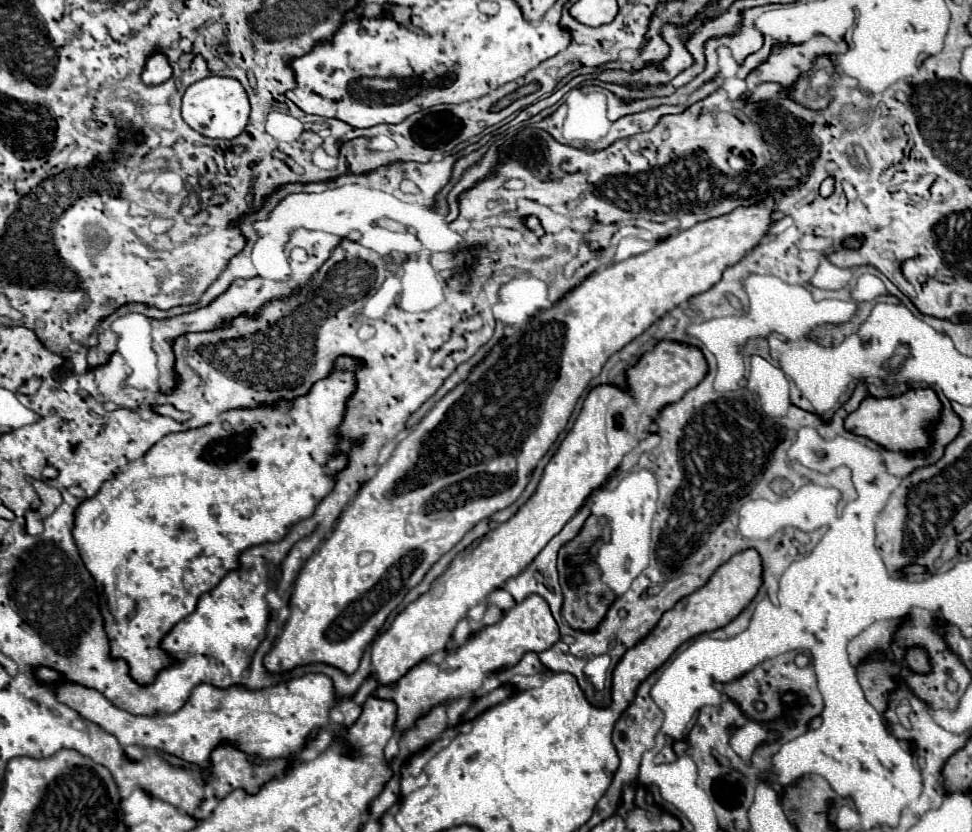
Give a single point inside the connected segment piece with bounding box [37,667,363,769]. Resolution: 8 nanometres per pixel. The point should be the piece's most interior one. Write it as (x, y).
(266, 724)

